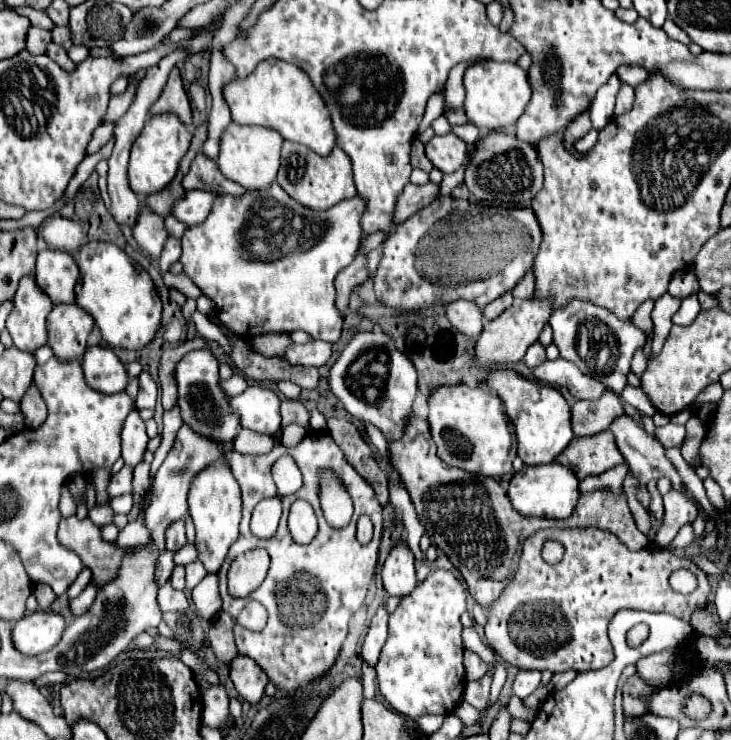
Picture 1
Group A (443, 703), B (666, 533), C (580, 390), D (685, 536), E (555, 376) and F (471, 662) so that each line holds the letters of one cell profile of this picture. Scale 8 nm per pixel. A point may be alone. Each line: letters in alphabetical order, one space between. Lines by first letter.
A
B
C E
D
F

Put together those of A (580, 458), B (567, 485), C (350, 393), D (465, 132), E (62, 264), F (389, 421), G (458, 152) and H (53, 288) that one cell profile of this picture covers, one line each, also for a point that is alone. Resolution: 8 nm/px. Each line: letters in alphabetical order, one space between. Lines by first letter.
A
B
C F
D
E H
G

